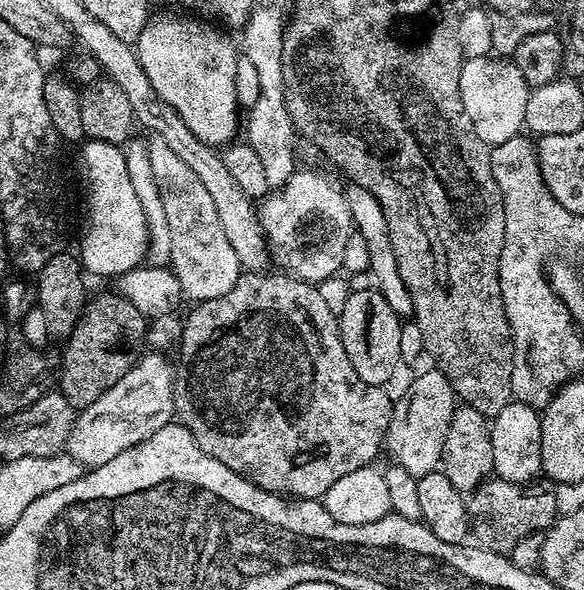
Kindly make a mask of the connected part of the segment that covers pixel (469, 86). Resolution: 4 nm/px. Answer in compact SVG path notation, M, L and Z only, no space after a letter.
M495 56L467 58L460 70L460 97L472 128L490 146L518 135L524 127L530 86L513 61Z

